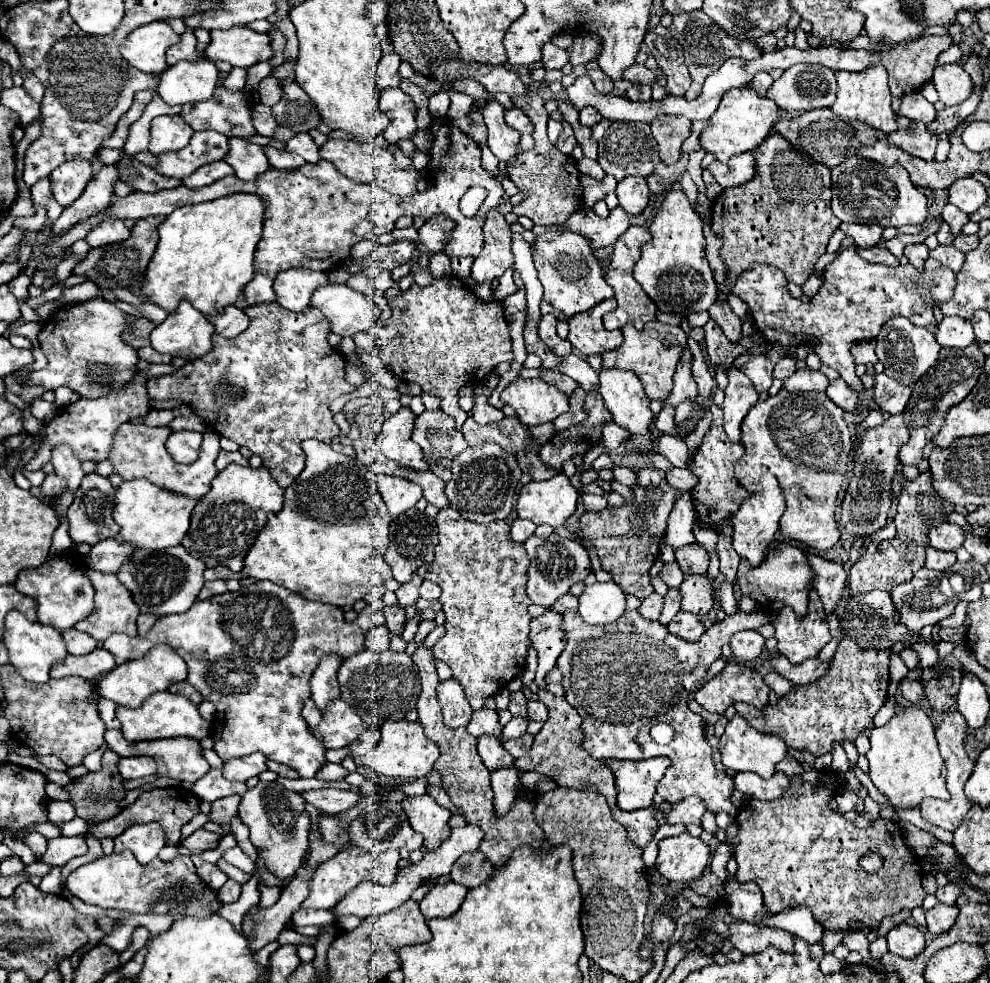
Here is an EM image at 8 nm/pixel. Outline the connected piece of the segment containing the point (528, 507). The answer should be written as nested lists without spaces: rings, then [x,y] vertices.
[[[556,474],[550,480],[528,482],[518,496],[518,516],[534,524],[564,526],[576,512],[578,492],[566,474]]]

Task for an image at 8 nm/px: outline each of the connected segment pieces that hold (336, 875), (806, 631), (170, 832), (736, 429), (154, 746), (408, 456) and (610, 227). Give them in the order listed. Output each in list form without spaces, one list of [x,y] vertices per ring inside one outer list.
[[[348,846],[348,848],[340,850],[330,860],[318,864],[318,868],[312,876],[312,882],[310,882],[310,896],[302,902],[302,908],[332,910],[354,886],[358,886],[364,880],[374,880],[378,884],[392,884],[396,872],[398,872],[398,860],[400,860],[400,854],[394,850],[382,852],[382,854],[370,854],[358,846]]]
[[[816,590],[810,592],[808,616],[804,620],[798,620],[792,608],[782,608],[780,612],[772,614],[770,620],[776,628],[778,652],[794,664],[816,658],[824,644],[830,640],[826,614]]]
[[[178,786],[178,788],[154,788],[150,792],[142,792],[138,796],[138,800],[124,808],[118,816],[110,818],[110,820],[104,820],[102,824],[86,824],[82,818],[74,818],[72,822],[66,822],[66,824],[58,824],[60,830],[62,830],[62,836],[88,836],[92,834],[94,838],[102,840],[102,838],[116,838],[120,836],[126,828],[130,828],[132,824],[148,824],[148,822],[158,822],[162,828],[164,828],[164,834],[166,834],[166,844],[172,844],[176,846],[180,842],[180,830],[184,824],[188,824],[196,814],[200,812],[200,800],[198,796],[194,796],[194,792]]]
[[[730,368],[728,370],[728,388],[724,390],[726,398],[722,404],[724,410],[724,430],[728,434],[730,442],[740,442],[740,424],[744,420],[744,416],[748,414],[748,410],[758,402],[758,394],[754,390],[754,386],[750,384],[750,378],[746,378],[740,370]]]
[[[106,730],[106,744],[120,756],[150,756],[158,762],[158,776],[168,776],[178,782],[194,784],[208,772],[208,762],[202,756],[200,740],[190,738],[174,738],[174,740],[152,740],[142,742],[128,742],[120,730]]]
[[[400,408],[398,414],[390,416],[382,432],[378,434],[378,446],[382,454],[386,454],[390,460],[398,462],[404,468],[412,470],[428,470],[426,458],[422,456],[422,448],[412,442],[412,428],[414,428],[414,414],[410,408]]]
[[[650,196],[650,204],[646,208],[644,214],[640,216],[632,216],[628,212],[624,212],[624,208],[616,206],[614,210],[610,210],[608,218],[600,218],[596,216],[592,210],[582,208],[576,214],[572,214],[564,224],[558,226],[534,226],[534,234],[542,234],[542,232],[552,232],[558,228],[570,228],[570,232],[578,232],[582,236],[590,236],[590,246],[592,248],[608,248],[614,246],[616,240],[634,224],[646,224],[650,220],[652,214],[652,204],[656,200],[656,196]]]

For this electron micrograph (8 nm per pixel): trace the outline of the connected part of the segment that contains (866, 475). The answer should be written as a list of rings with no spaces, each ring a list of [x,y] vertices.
[[[902,414],[891,415],[883,425],[862,432],[862,444],[854,460],[854,476],[842,502],[840,524],[846,534],[870,536],[886,526],[888,510],[892,504],[892,478],[898,466],[898,450],[908,440],[908,428],[902,422]]]

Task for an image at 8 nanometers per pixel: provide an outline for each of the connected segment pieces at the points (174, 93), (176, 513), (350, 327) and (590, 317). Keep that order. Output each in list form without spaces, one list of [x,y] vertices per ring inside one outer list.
[[[210,60],[178,62],[160,74],[158,94],[166,104],[208,100],[218,84],[218,70]]]
[[[148,480],[122,482],[116,488],[116,504],[112,512],[116,524],[120,526],[116,540],[120,544],[130,544],[134,548],[148,548],[148,550],[178,546],[190,528],[190,514],[194,506],[196,506],[196,500],[158,488]]]
[[[326,284],[312,294],[312,306],[318,308],[330,322],[332,332],[354,336],[376,324],[380,310],[362,292],[346,284]]]
[[[604,300],[600,304],[596,304],[594,308],[574,314],[568,324],[570,324],[570,332],[568,332],[568,340],[572,342],[572,346],[588,356],[588,354],[604,354],[608,350],[614,350],[622,344],[622,332],[620,330],[606,330],[602,326],[602,316],[610,310],[616,308],[616,300]]]

